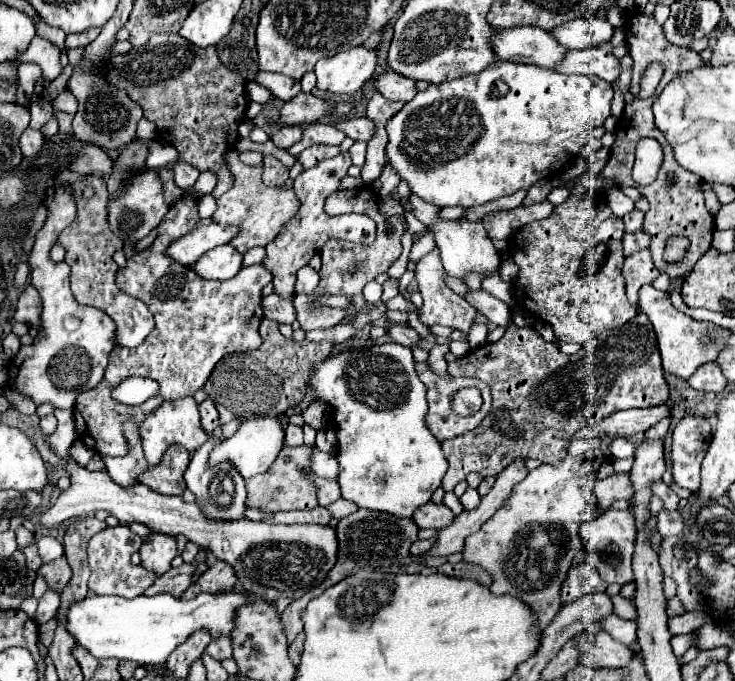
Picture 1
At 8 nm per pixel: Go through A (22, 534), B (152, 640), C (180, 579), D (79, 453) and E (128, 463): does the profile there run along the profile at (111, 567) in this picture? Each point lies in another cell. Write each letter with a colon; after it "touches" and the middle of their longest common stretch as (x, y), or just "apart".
A: apart
B: touches (116, 595)
C: touches (150, 585)
D: apart
E: apart

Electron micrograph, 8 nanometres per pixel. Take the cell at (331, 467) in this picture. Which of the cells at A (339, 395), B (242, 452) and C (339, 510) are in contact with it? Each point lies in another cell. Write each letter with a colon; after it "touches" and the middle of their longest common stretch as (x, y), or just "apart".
A: touches (339, 466)
B: apart
C: apart

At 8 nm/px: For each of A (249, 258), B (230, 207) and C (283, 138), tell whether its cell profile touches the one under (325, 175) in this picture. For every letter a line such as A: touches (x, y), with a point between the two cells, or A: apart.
A: touches (265, 255)
B: touches (289, 218)
C: apart

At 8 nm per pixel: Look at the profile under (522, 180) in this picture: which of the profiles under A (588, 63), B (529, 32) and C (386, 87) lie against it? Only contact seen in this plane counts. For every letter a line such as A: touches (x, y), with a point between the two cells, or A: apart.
A: touches (585, 75)
B: touches (527, 64)
C: touches (412, 97)

